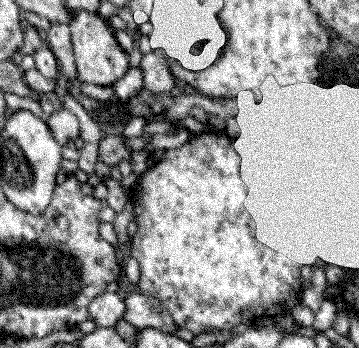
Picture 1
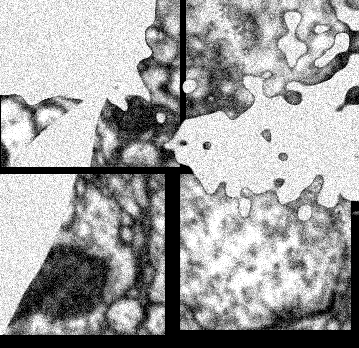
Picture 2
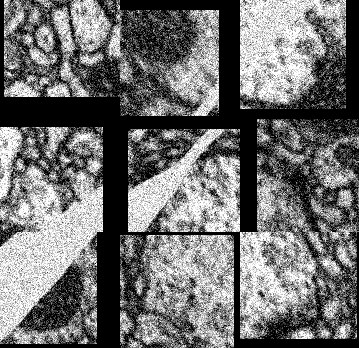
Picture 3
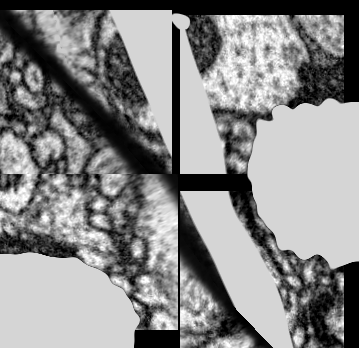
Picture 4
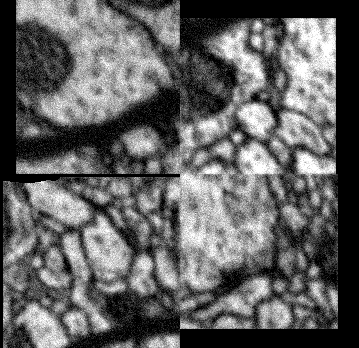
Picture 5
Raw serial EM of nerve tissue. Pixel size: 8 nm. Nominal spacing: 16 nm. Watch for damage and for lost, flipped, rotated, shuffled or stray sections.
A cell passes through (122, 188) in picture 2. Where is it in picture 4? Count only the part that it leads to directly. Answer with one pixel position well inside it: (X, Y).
(113, 183)

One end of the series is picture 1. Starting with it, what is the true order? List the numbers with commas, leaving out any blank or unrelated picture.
1, 4, 3, 5, 2

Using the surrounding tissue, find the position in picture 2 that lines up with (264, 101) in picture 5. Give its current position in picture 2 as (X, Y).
(131, 298)

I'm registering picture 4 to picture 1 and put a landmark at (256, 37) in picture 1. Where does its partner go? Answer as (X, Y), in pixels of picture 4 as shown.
(243, 46)

